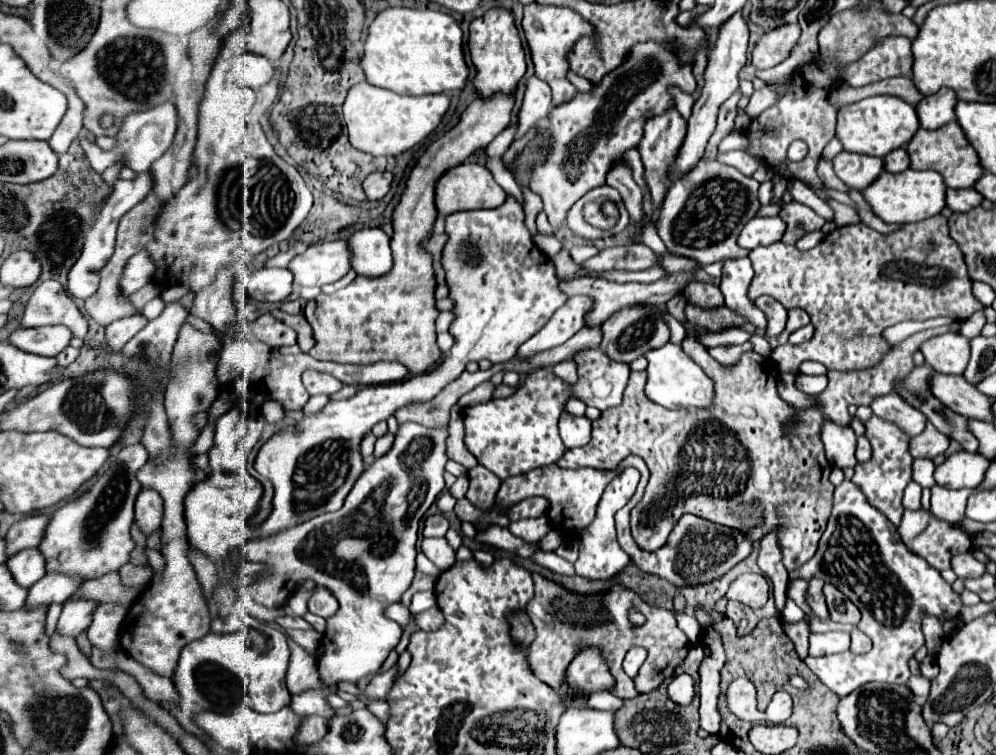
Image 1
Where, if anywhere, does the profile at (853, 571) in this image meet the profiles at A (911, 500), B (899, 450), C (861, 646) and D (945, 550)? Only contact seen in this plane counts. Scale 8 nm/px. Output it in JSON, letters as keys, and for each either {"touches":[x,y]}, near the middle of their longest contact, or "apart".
{"A":"apart","B":{"touches":[873,505]},"C":{"touches":[869,639]},"D":{"touches":[915,553]}}

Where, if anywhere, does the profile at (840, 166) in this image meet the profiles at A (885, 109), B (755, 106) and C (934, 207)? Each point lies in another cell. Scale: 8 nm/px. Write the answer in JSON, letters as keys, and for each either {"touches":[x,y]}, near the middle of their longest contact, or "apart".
{"A":{"touches":[863,153]},"B":"apart","C":{"touches":[873,180]}}

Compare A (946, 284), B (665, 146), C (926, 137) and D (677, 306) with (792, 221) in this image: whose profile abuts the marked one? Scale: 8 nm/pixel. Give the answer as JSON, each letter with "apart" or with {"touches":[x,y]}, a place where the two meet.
{"A":{"touches":[787,244]},"B":"apart","C":"apart","D":"apart"}

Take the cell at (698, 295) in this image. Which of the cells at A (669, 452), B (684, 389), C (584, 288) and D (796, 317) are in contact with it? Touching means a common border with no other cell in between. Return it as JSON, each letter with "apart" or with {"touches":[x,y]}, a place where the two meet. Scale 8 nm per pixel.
{"A":{"touches":[703,306]},"B":"apart","C":{"touches":[699,281]},"D":"apart"}

